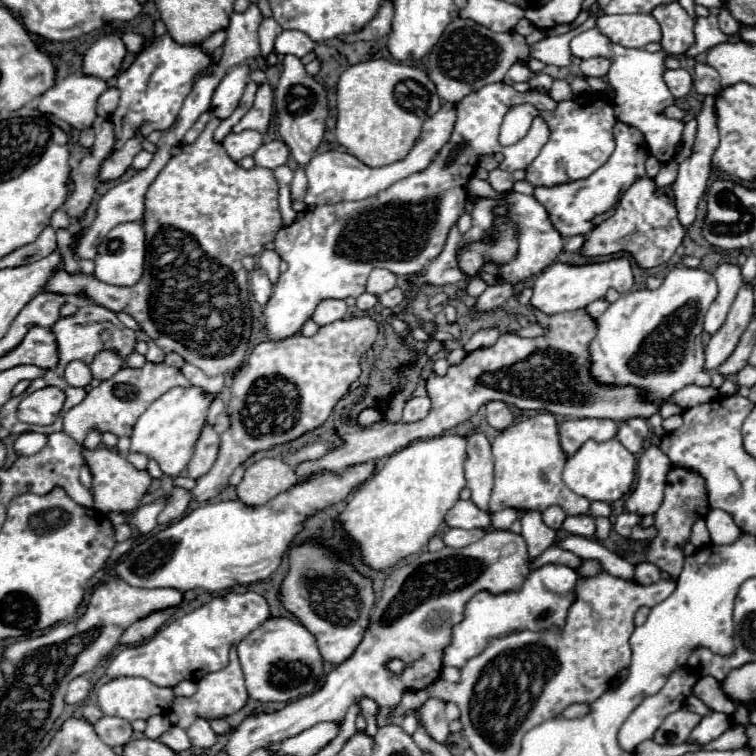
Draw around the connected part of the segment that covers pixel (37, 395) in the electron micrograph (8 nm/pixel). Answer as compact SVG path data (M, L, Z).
M43 388L26 396L18 406L18 420L28 424L52 424L64 406L64 392L60 388Z

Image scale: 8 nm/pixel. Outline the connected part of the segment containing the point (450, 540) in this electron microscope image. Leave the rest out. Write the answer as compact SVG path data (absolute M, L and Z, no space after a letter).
M450 528L442 540L446 546L452 546L452 548L462 548L466 544L472 544L474 540L480 540L488 530L484 528L472 528L472 530L462 530L462 528Z

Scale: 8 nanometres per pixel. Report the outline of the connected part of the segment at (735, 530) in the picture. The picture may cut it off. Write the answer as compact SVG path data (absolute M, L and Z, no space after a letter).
M710 510L706 514L706 526L710 530L710 538L714 544L730 544L740 536L740 528L734 524L732 516L722 510Z

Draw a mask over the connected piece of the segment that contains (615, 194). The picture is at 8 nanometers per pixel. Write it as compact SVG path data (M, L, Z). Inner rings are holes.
M620 120L614 124L614 140L616 148L608 162L600 166L592 176L576 182L568 182L562 186L552 188L536 188L534 198L546 208L550 222L560 232L560 236L570 238L578 234L588 234L596 226L596 218L616 208L620 194L640 176L644 176L644 162L646 162L646 142L638 128L622 124Z

